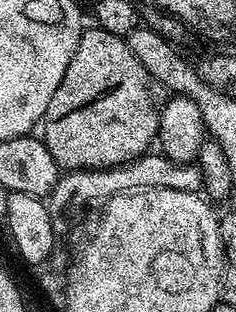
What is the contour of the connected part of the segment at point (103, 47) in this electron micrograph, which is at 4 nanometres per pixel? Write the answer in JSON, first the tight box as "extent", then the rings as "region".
{"extent":[40,26,164,169],"region":[[[90,26],[83,31],[76,54],[72,54],[72,62],[68,62],[68,70],[64,70],[64,78],[60,78],[52,102],[48,102],[48,110],[40,125],[40,138],[48,146],[59,169],[114,168],[151,151],[158,134],[163,103],[164,92],[154,81],[153,72],[138,61],[136,54],[132,54],[125,39],[108,34],[103,28]]]}

